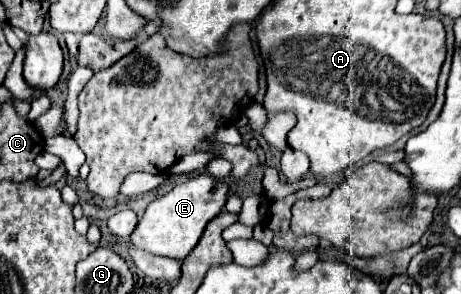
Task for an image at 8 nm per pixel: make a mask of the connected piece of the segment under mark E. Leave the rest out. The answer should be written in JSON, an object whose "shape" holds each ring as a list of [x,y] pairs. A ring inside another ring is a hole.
{"shape":[[[200,172],[194,178],[186,180],[184,184],[174,186],[164,196],[156,198],[140,218],[136,230],[130,236],[130,244],[146,250],[156,256],[166,256],[174,260],[184,260],[192,248],[198,244],[206,224],[216,218],[226,204],[230,184],[214,178],[208,172]]]}

